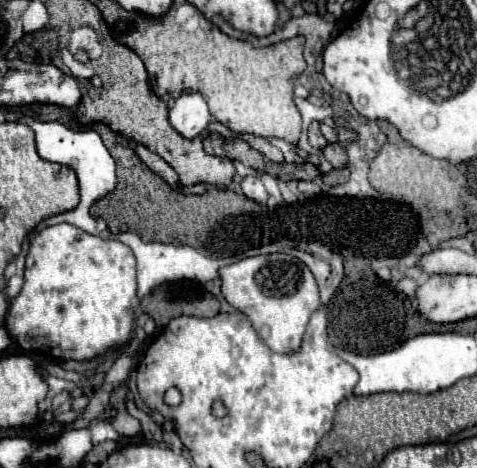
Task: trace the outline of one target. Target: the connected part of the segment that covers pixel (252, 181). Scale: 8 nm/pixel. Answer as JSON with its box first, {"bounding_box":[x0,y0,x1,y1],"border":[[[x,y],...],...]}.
{"bounding_box":[240,176,268,202],"border":[[[246,176],[246,178],[242,180],[240,188],[242,188],[244,196],[248,196],[248,198],[254,200],[254,202],[266,202],[266,198],[268,198],[268,194],[266,194],[266,190],[264,190],[264,184],[262,184],[256,176]]]}

